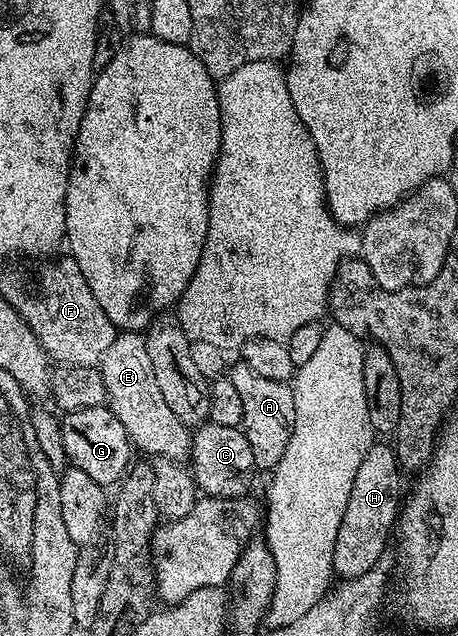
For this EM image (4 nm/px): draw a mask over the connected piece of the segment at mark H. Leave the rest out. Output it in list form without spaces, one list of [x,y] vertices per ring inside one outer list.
[[[373,442],[366,457],[362,457],[362,465],[358,465],[358,473],[350,489],[350,501],[346,501],[346,513],[342,513],[342,525],[338,525],[332,569],[344,581],[362,577],[367,571],[377,570],[379,563],[376,562],[383,557],[384,550],[388,547],[388,538],[393,538],[398,522],[402,506],[402,468],[396,459],[395,450],[384,443],[387,442]]]

